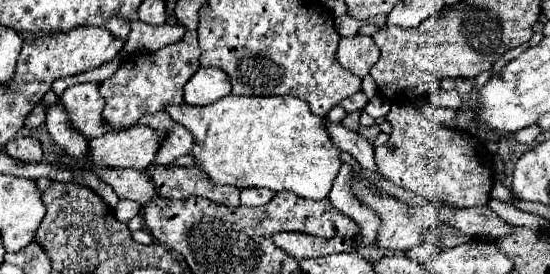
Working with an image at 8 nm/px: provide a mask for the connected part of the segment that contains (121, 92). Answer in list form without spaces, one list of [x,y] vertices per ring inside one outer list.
[[[187,29],[183,39],[173,45],[165,45],[153,53],[133,53],[129,59],[121,63],[117,73],[107,81],[103,81],[101,85],[99,93],[107,101],[101,113],[105,125],[117,131],[129,129],[143,115],[165,111],[167,105],[183,105],[183,85],[199,67],[201,65],[199,65],[197,31],[191,29]]]

